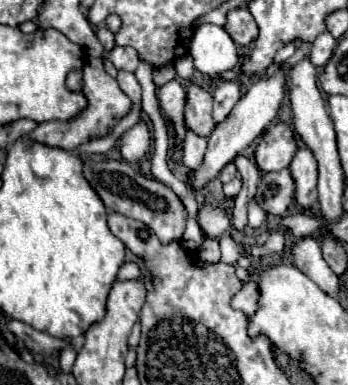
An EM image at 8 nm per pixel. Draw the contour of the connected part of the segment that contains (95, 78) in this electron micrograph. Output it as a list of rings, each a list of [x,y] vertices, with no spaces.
[[[89,58],[87,64],[83,66],[83,94],[89,100],[89,106],[73,120],[69,122],[41,122],[35,130],[31,130],[27,134],[29,142],[37,142],[37,144],[45,144],[51,148],[63,148],[63,150],[75,150],[79,144],[93,140],[93,138],[101,138],[107,136],[111,132],[111,128],[115,126],[117,120],[121,120],[129,110],[131,110],[131,100],[119,90],[117,80],[111,78],[105,70],[103,70],[103,58]]]

